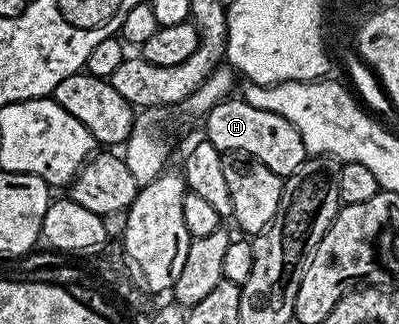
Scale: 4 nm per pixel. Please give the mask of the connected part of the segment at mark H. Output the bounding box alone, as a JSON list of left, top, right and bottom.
[202,99,305,179]

